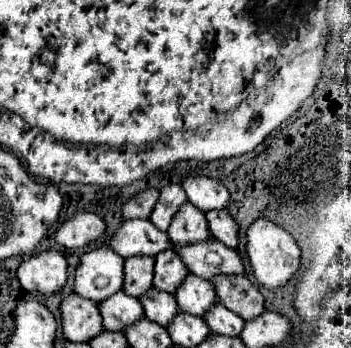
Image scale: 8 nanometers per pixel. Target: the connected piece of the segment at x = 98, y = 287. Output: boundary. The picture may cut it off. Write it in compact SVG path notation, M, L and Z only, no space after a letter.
M100 246L78 258L74 272L74 292L98 302L106 300L122 288L124 280L124 258L118 256L112 248Z

